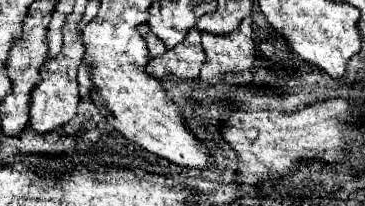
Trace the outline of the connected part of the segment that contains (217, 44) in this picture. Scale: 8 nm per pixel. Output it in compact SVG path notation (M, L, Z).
M244 17L238 29L226 35L212 35L202 31L202 47L206 53L206 61L200 69L202 79L226 71L248 69L250 63L254 63L252 17Z

